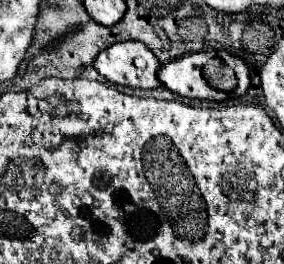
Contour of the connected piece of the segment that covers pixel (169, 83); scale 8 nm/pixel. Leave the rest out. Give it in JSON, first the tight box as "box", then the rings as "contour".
{"box":[161,50,229,100],"contour":[[[219,50],[207,52],[189,52],[179,56],[177,60],[169,60],[161,66],[163,70],[163,86],[171,92],[187,98],[207,98],[207,100],[225,100],[229,98],[227,92],[215,90],[203,78],[203,64],[211,60],[211,56],[219,56]]]}

